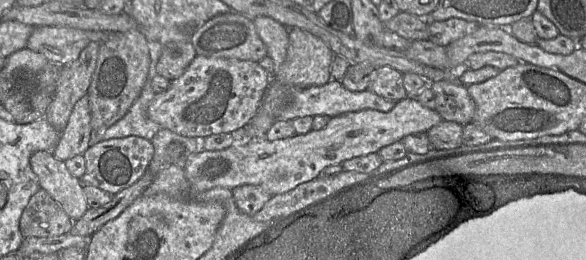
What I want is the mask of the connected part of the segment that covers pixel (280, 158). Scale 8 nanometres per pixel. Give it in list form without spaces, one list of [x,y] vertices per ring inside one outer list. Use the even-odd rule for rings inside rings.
[[[406,97],[396,102],[388,112],[365,109],[332,117],[319,131],[311,130],[303,135],[295,134],[275,141],[247,139],[221,151],[187,153],[185,175],[191,187],[198,192],[215,187],[233,189],[249,184],[260,186],[273,196],[317,178],[328,166],[377,153],[408,135],[426,133],[442,120],[436,110],[423,106],[416,97]]]

